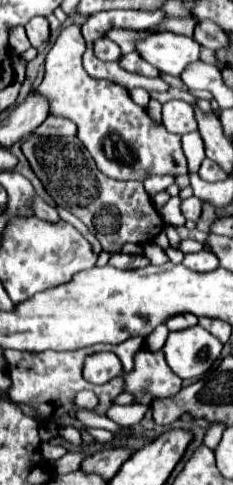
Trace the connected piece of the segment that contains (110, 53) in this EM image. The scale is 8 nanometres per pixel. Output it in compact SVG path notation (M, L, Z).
M100 37L94 41L94 55L102 61L118 61L120 59L120 47L110 41L108 37Z

